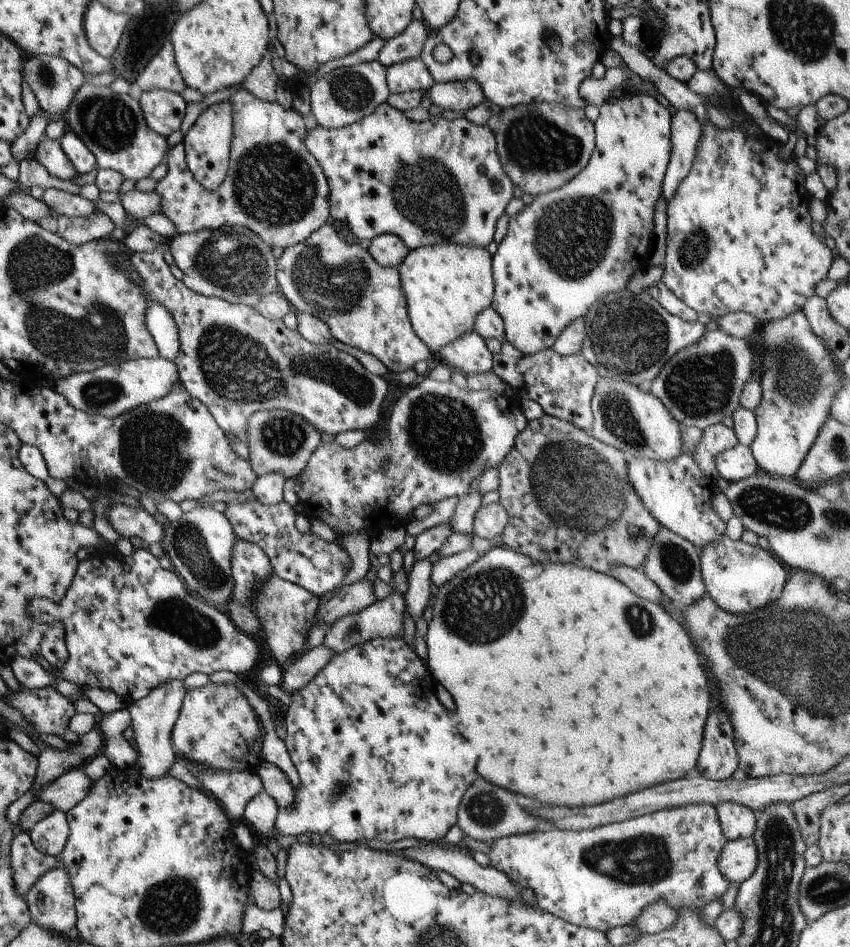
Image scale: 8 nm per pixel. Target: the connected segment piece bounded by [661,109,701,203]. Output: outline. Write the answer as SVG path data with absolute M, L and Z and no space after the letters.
M675 109L670 115L671 150L661 185L665 203L673 196L679 181L689 172L700 133L700 122L690 110Z

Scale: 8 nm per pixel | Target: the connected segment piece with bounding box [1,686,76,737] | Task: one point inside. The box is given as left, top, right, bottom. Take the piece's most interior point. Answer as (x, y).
(48, 711)

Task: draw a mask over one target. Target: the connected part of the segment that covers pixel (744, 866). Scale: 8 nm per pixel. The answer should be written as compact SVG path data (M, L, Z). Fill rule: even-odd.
M751 837L725 841L716 865L729 884L739 884L751 876L757 862L756 846Z

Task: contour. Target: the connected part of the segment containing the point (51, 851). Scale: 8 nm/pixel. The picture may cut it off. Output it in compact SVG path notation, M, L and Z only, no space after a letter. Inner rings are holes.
M53 809L33 824L27 834L39 852L57 857L69 836L65 813Z

